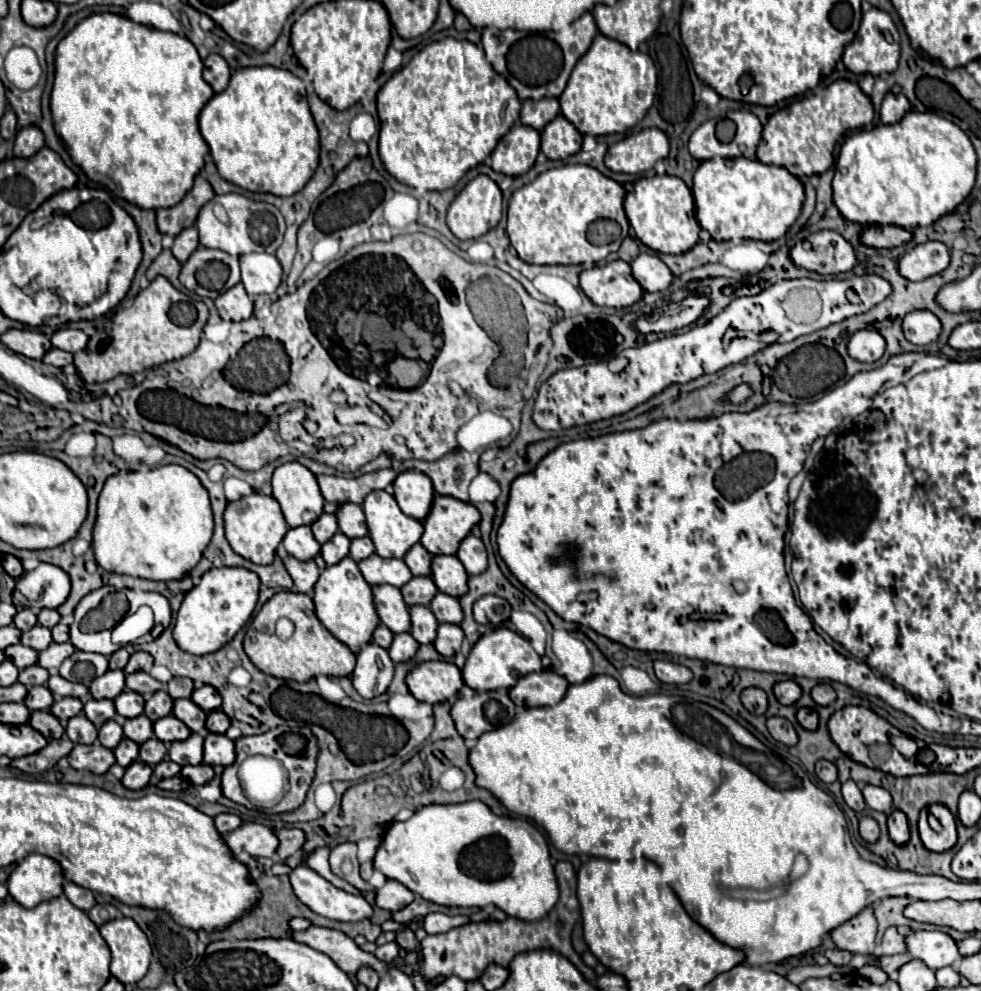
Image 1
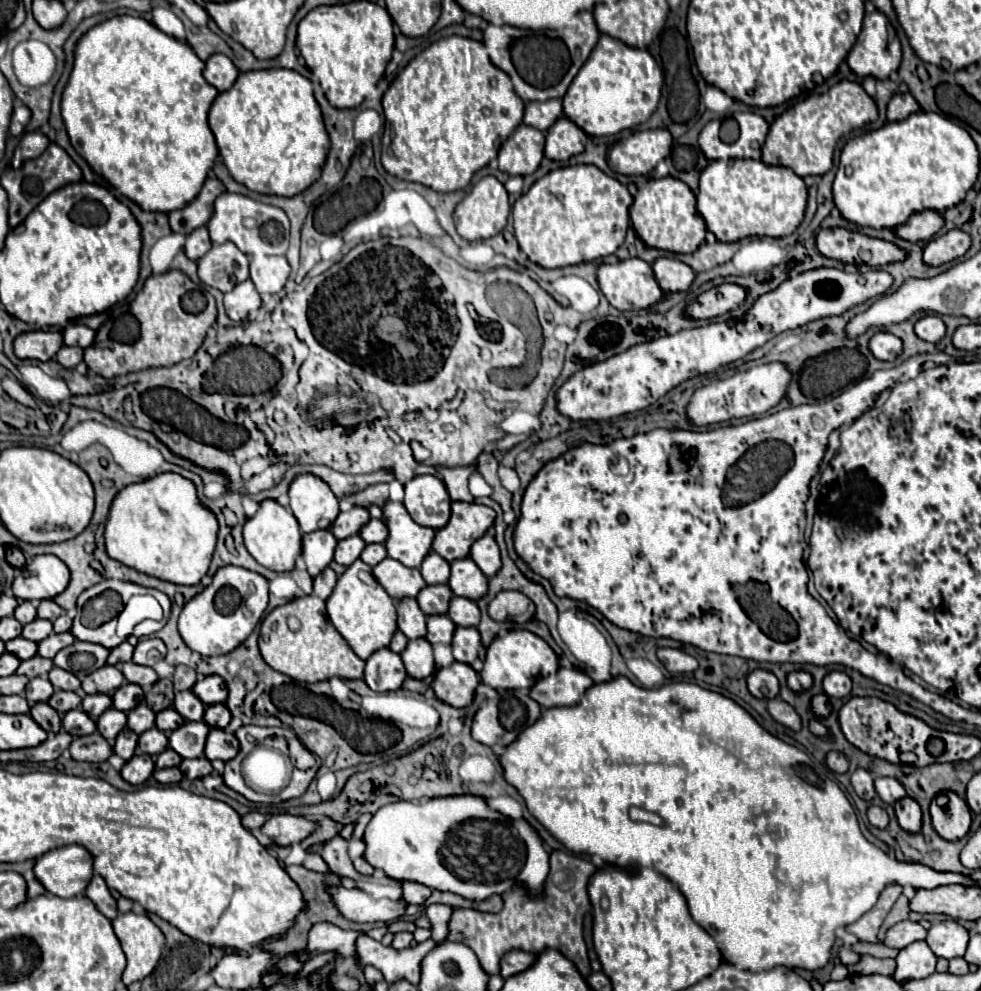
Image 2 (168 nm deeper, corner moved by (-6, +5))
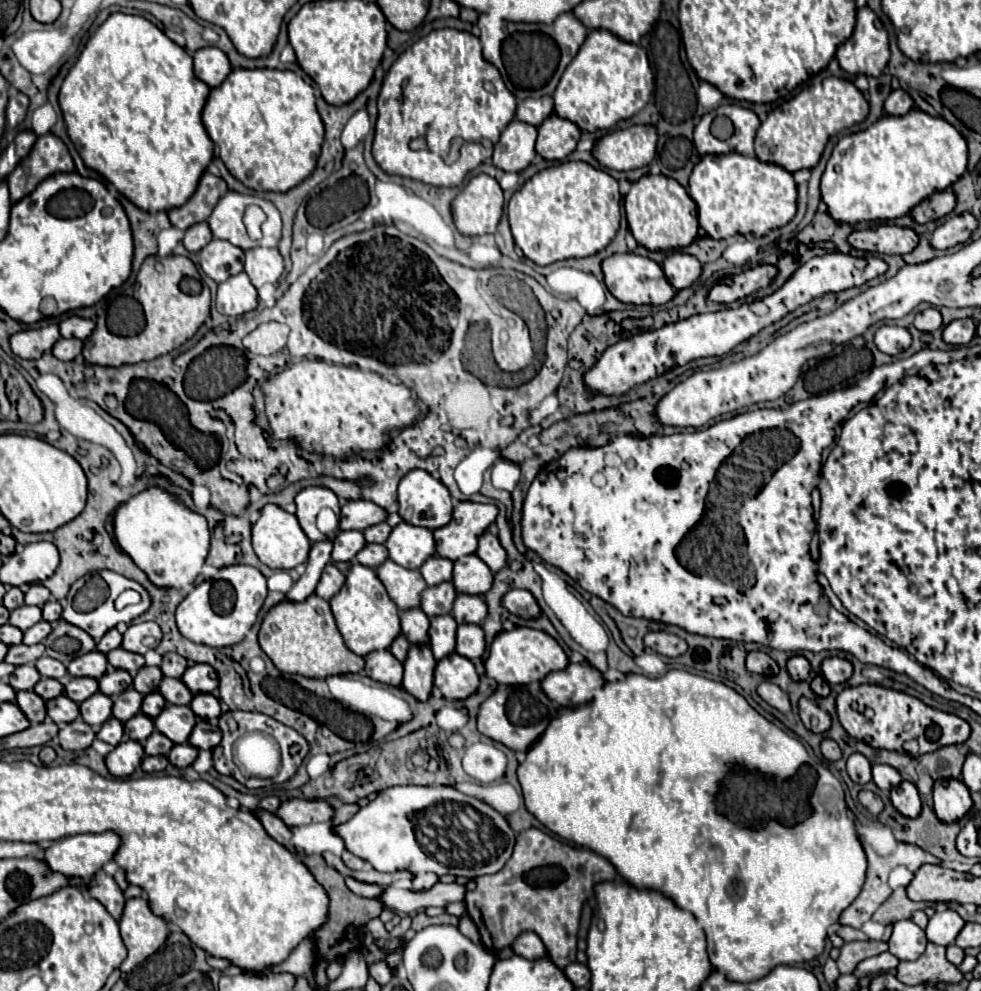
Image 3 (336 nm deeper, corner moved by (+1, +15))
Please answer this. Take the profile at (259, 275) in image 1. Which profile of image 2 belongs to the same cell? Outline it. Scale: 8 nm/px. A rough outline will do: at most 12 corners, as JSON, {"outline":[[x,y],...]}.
{"outline":[[254,255],[258,293],[278,293],[290,275],[284,255]]}

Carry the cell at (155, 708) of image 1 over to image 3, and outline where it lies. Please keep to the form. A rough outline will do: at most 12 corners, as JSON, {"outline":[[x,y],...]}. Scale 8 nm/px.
{"outline":[[141,667],[133,687],[141,695],[157,691],[159,667]]}

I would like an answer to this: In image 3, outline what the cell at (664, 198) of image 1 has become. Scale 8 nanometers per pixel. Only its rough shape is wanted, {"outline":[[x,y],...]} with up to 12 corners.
{"outline":[[643,175],[623,203],[649,251],[697,239],[695,201],[665,175]]}

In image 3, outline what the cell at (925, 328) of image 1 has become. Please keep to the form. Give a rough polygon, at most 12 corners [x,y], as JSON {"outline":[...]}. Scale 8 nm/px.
{"outline":[[929,307],[915,317],[919,331],[931,333],[941,327],[941,313]]}

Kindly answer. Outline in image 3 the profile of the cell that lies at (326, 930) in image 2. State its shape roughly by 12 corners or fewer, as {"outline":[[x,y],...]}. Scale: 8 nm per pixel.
{"outline":[[305,939],[287,961],[273,971],[311,975],[315,943]]}

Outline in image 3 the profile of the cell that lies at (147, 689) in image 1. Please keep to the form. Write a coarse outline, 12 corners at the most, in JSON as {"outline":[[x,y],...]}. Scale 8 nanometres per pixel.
{"outline":[[121,647],[107,653],[115,669],[125,669],[135,677],[145,665],[143,655]]}

